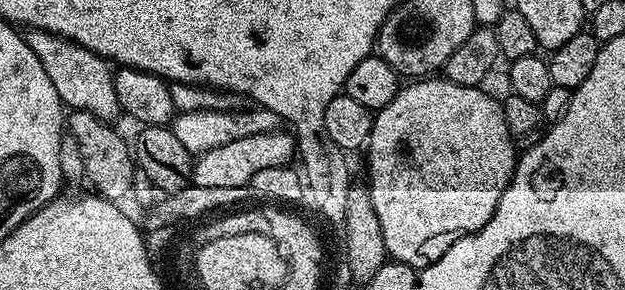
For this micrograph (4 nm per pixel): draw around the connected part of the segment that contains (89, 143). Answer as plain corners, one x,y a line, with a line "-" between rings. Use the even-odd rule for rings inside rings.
71,110
65,118
65,130
77,140
77,148
81,152
83,172
86,181
91,181
90,189
101,198
123,200
132,193
131,185
137,173
137,163
133,157
132,147
114,130
114,125
104,119
93,116
93,112

